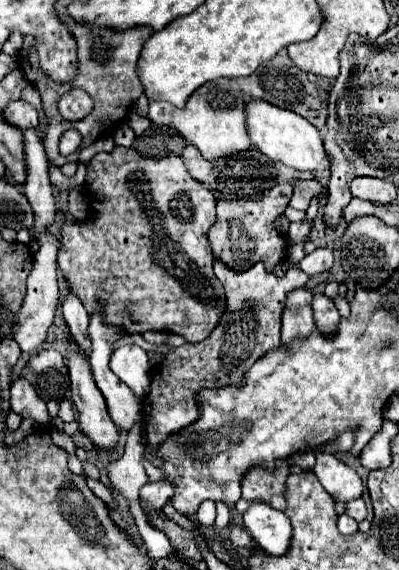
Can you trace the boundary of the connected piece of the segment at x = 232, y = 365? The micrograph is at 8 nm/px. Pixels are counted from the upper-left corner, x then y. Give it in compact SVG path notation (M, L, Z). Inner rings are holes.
M215 261L215 275L225 287L227 311L205 341L197 345L187 343L169 351L161 365L155 367L151 391L147 395L149 411L144 417L148 450L154 449L154 446L159 447L169 435L181 431L183 427L189 427L199 419L197 393L201 389L241 385L247 369L267 351L273 351L281 345L281 313L287 293L303 287L309 281L309 277L299 269L289 269L285 277L279 279L273 273L267 273L263 263L253 265L249 271L235 273L221 261Z

